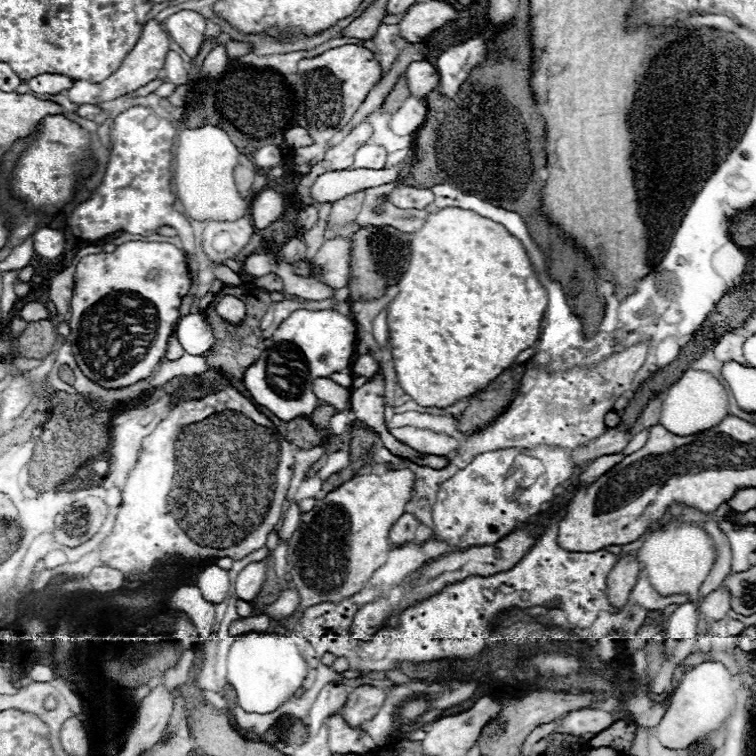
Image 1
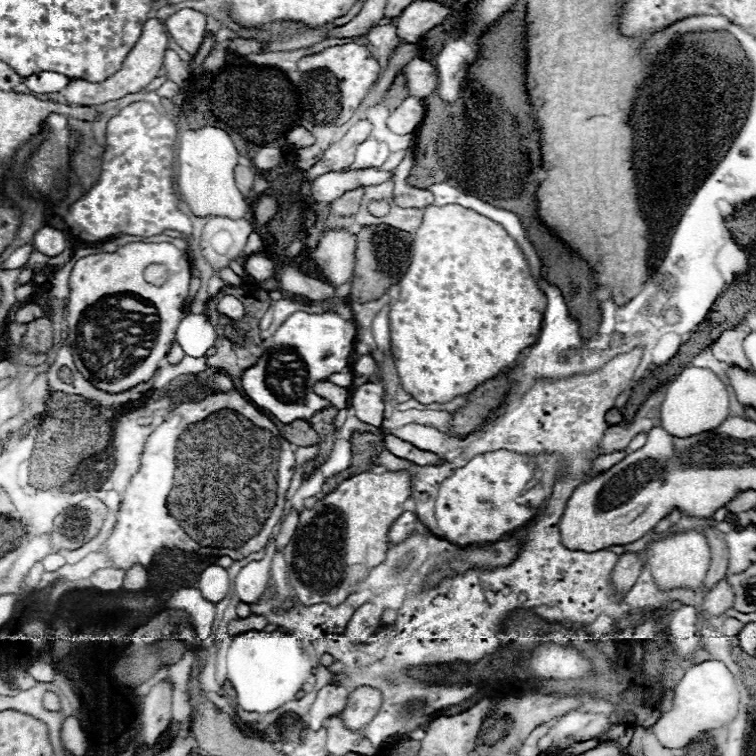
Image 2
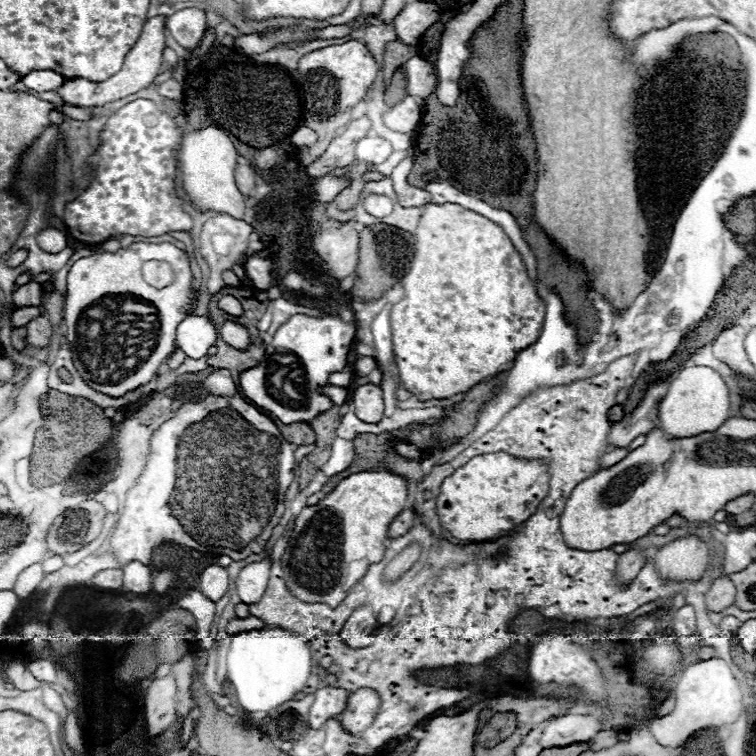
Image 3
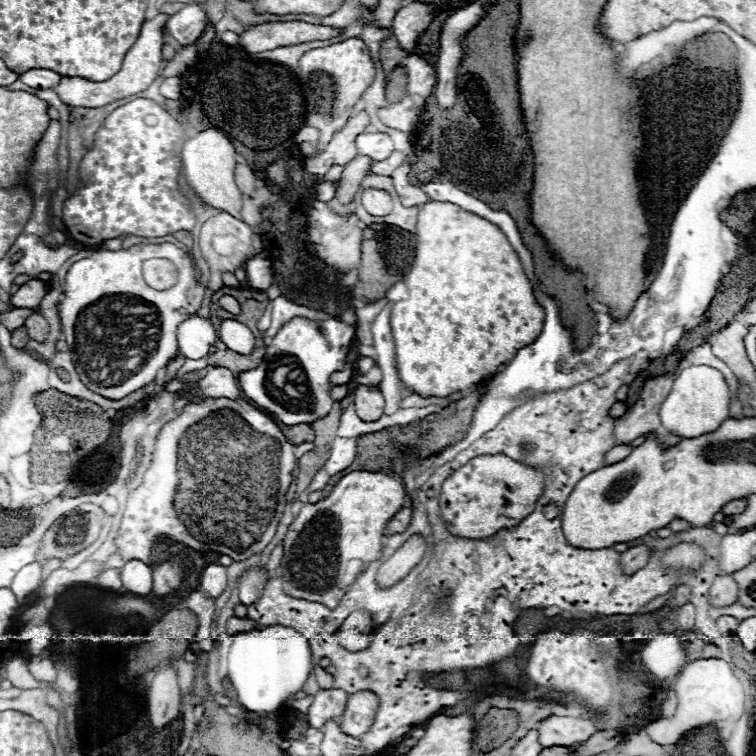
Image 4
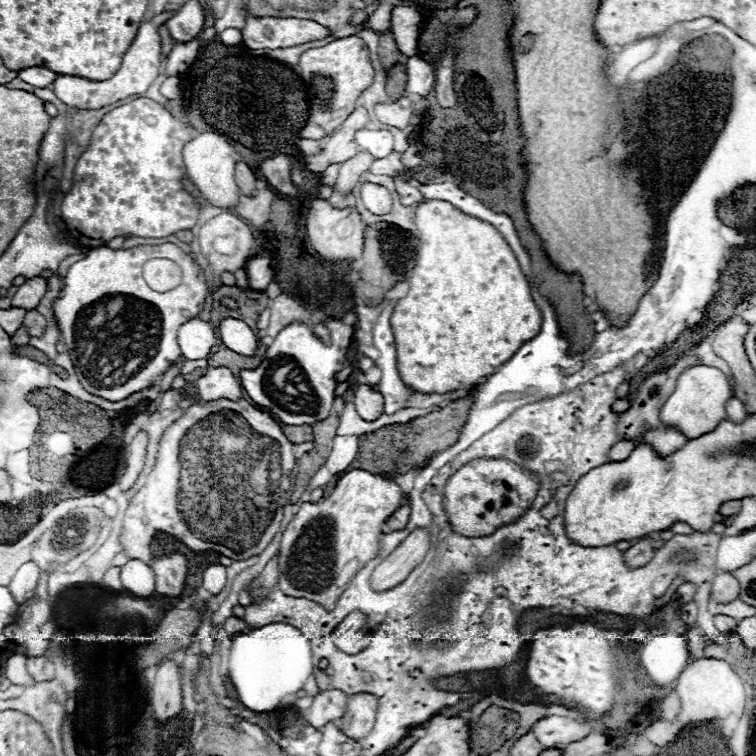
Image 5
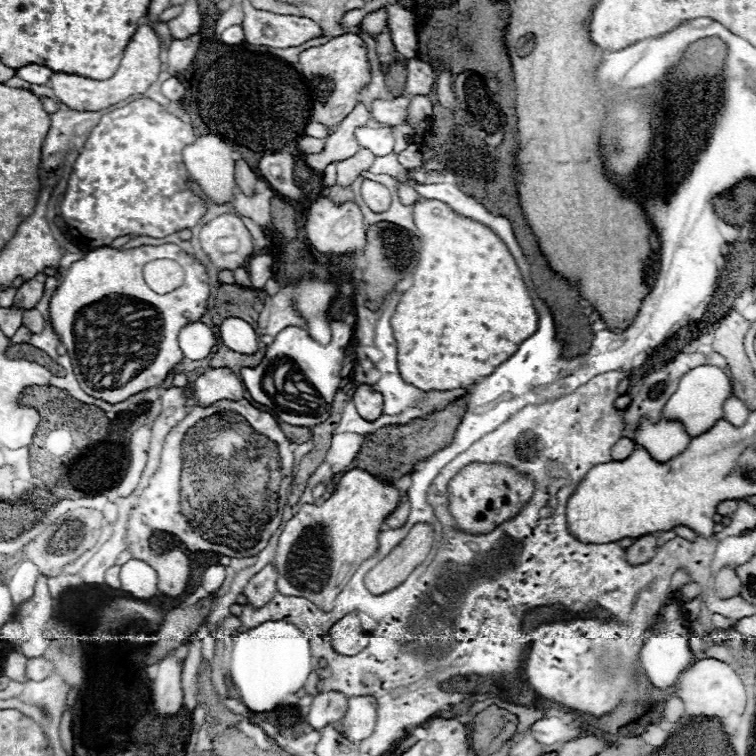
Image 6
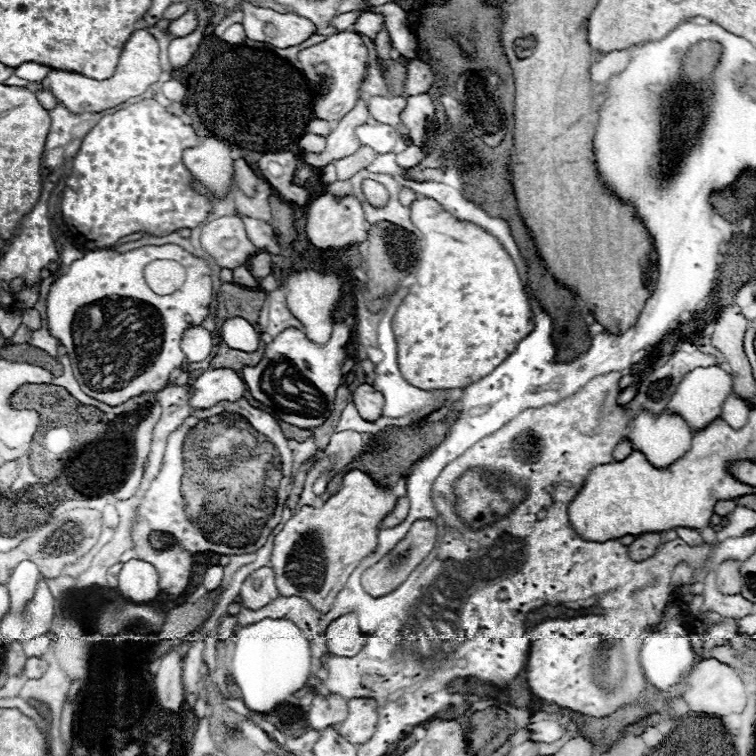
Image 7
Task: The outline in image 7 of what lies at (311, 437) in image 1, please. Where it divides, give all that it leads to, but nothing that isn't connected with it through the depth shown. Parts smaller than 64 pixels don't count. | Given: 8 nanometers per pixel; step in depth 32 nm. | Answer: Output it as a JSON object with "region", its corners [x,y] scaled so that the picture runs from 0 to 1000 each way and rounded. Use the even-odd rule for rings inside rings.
{"region":[[[376,558],[370,566],[373,566],[373,571],[376,571],[378,579],[389,579],[389,582],[394,582],[394,585],[402,585],[402,582],[407,582],[407,579],[413,577],[410,569],[399,569],[399,566],[384,563],[384,561],[378,561],[378,558]]]}

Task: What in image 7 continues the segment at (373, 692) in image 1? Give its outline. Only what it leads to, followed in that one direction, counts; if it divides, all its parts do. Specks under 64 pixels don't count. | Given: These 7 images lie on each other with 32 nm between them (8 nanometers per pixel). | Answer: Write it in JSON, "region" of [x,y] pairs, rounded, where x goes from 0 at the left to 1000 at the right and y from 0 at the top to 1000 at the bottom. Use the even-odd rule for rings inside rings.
{"region":[[[466,923],[460,926],[460,947],[452,958],[444,960],[444,966],[463,979],[463,984],[476,987],[487,981],[500,958],[500,942],[497,942],[497,929],[492,923]]]}

